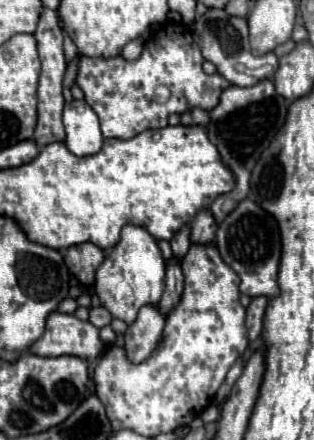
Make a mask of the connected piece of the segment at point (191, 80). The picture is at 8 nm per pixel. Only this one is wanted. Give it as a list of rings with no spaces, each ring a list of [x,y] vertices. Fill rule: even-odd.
[[[171,25],[165,27],[165,31],[157,31],[143,47],[143,53],[137,61],[125,61],[123,57],[113,57],[113,59],[91,59],[91,57],[81,57],[79,61],[79,75],[77,75],[77,85],[85,93],[85,101],[91,105],[91,109],[97,113],[101,121],[101,131],[105,137],[117,137],[117,139],[131,139],[147,129],[159,129],[167,125],[167,117],[171,113],[185,113],[193,107],[201,107],[211,111],[217,103],[221,93],[229,87],[229,83],[221,75],[207,75],[203,69],[203,57],[199,47],[195,45],[191,31],[183,25]],[[157,85],[167,85],[171,91],[169,101],[165,103],[155,103],[153,101],[153,91]]]

